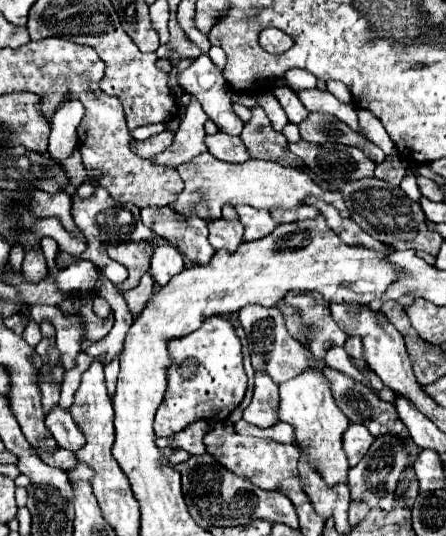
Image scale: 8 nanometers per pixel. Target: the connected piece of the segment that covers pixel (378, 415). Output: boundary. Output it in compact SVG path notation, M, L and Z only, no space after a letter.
M331 367L327 369L327 377L331 377L335 401L339 401L339 407L349 417L349 421L361 421L375 437L383 433L399 433L409 441L407 427L397 425L399 417L391 403L379 401L379 397L373 391Z

